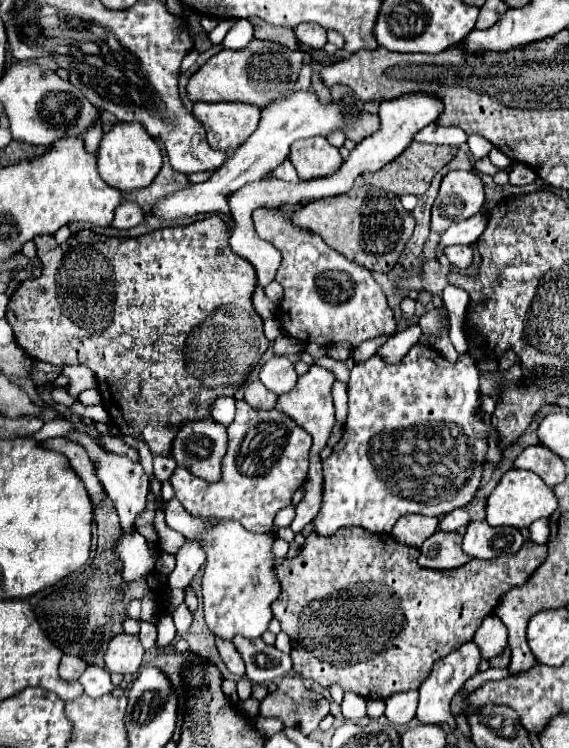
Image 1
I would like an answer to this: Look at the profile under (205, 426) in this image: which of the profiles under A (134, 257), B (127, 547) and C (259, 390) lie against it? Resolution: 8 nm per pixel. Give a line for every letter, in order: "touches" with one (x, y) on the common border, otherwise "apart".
A: touches (178, 426)
B: apart
C: apart

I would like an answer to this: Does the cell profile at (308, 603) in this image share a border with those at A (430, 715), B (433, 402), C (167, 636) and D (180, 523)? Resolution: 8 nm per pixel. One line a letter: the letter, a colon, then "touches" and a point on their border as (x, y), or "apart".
A: touches (443, 657)
B: touches (351, 525)
C: apart
D: touches (279, 591)

